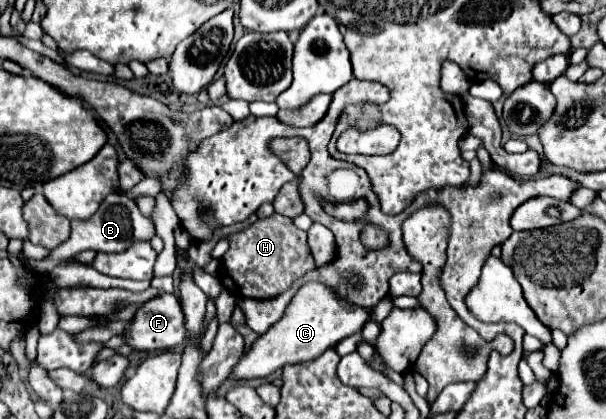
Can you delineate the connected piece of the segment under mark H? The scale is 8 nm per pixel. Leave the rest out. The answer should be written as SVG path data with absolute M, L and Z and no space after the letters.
M272 214L240 232L228 234L228 258L226 254L220 258L220 282L238 298L272 298L314 268L316 262L306 242L306 232L298 230L290 218Z

